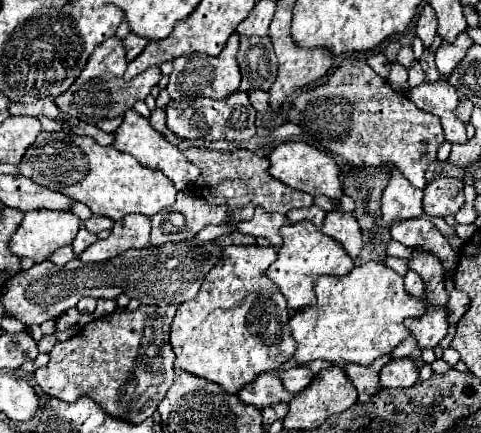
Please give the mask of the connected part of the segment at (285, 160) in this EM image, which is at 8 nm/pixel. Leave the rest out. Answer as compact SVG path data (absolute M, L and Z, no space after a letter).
M280 142L268 156L270 160L270 168L268 168L268 174L272 174L272 178L296 188L296 190L302 190L302 192L308 192L312 196L318 196L318 194L324 194L332 200L338 200L342 196L342 184L340 184L340 170L336 166L336 162L322 150L306 144L306 142Z

